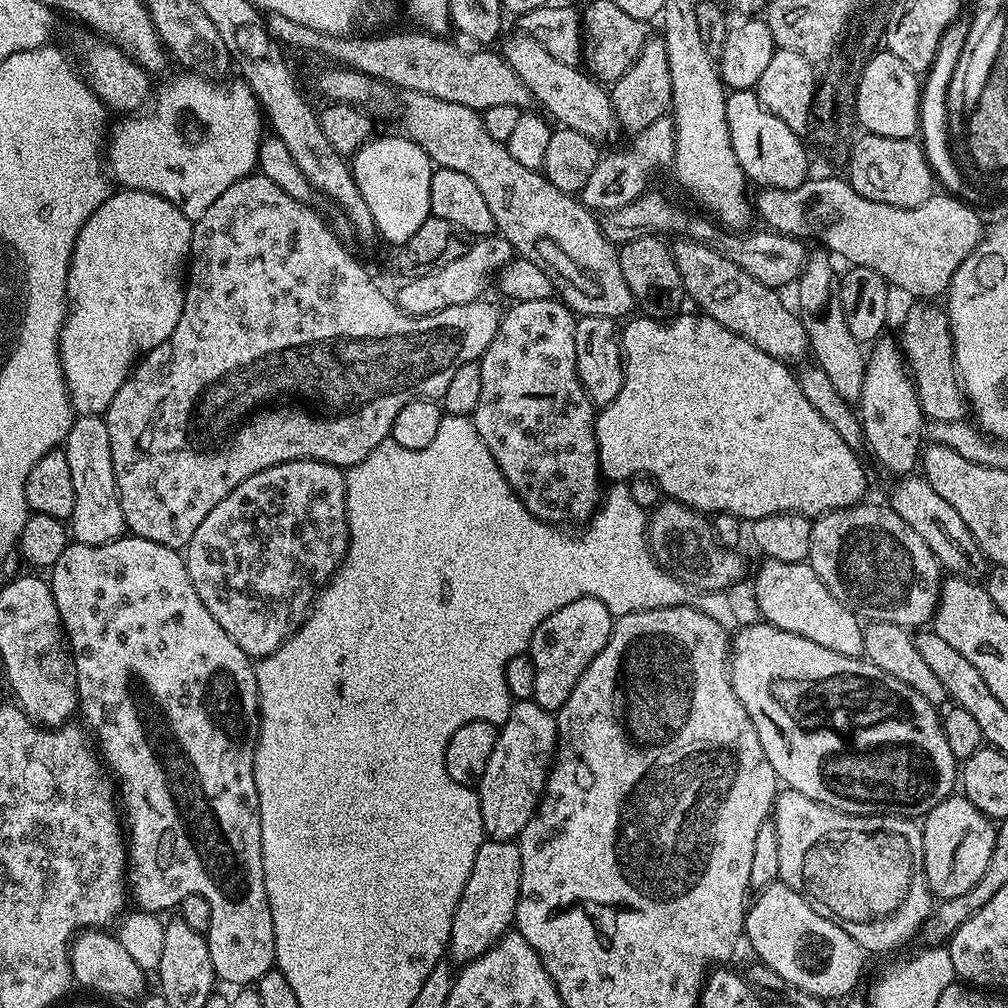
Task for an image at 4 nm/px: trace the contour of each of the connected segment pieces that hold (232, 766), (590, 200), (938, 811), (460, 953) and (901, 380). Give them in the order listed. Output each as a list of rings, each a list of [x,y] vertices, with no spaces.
[[[125,534],[105,544],[69,543],[68,548],[62,550],[58,562],[54,562],[50,569],[50,583],[76,667],[79,715],[84,715],[83,723],[87,731],[94,734],[94,744],[103,763],[110,766],[111,775],[118,781],[118,796],[126,813],[126,883],[134,904],[136,900],[135,907],[142,912],[164,914],[172,903],[172,907],[177,903],[176,892],[198,894],[206,898],[206,902],[210,902],[210,926],[206,935],[210,962],[214,962],[217,981],[224,983],[225,980],[228,984],[236,984],[235,986],[255,985],[267,972],[273,971],[276,962],[276,935],[264,881],[260,803],[258,790],[254,786],[254,754],[256,735],[260,732],[260,703],[253,657],[248,656],[242,646],[238,646],[238,642],[234,642],[234,638],[230,638],[230,634],[226,634],[226,630],[222,630],[222,626],[214,622],[210,610],[202,606],[198,590],[194,590],[194,582],[190,582],[184,556],[177,549],[167,548],[158,542]]]
[[[665,114],[658,122],[650,122],[642,132],[631,137],[632,145],[621,152],[607,152],[601,155],[598,166],[590,173],[586,186],[579,193],[579,199],[596,214],[607,214],[628,206],[649,191],[648,179],[652,176],[652,160],[674,161],[676,149],[676,126],[671,115]]]
[[[963,794],[946,797],[934,810],[923,817],[922,854],[928,889],[937,901],[958,898],[966,894],[986,874],[994,854],[997,825],[978,810],[978,806],[966,799]]]
[[[485,839],[474,858],[474,870],[470,870],[470,878],[466,878],[464,897],[458,902],[450,930],[447,951],[457,965],[466,965],[474,958],[486,954],[486,950],[494,947],[504,933],[513,927],[521,874],[519,843]]]
[[[881,338],[871,345],[870,351],[867,353],[866,363],[864,365],[864,381],[862,382],[862,394],[860,395],[860,399],[858,401],[858,415],[860,417],[860,425],[862,426],[862,430],[864,431],[865,445],[870,452],[872,450],[872,454],[876,458],[877,462],[880,463],[886,471],[893,472],[893,477],[903,478],[909,475],[909,473],[911,473],[913,469],[915,469],[912,468],[915,466],[915,464],[917,467],[918,461],[921,459],[922,456],[922,443],[920,444],[920,436],[922,440],[922,433],[925,431],[926,428],[926,417],[923,412],[922,406],[919,404],[918,394],[916,393],[916,388],[912,383],[912,378],[909,375],[909,369],[907,364],[905,363],[904,353],[901,351],[901,345],[897,343],[895,339],[894,341],[892,341],[887,340],[887,338]]]

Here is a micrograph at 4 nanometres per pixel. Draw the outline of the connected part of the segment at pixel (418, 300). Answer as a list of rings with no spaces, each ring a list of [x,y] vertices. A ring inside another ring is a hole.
[[[493,234],[477,239],[468,247],[462,258],[454,258],[454,262],[446,262],[438,270],[430,270],[430,274],[413,276],[403,281],[397,292],[394,292],[396,305],[407,316],[428,316],[450,306],[462,306],[466,302],[474,302],[485,295],[488,288],[488,275],[499,273],[514,259],[514,253],[510,242],[506,242],[503,236]]]

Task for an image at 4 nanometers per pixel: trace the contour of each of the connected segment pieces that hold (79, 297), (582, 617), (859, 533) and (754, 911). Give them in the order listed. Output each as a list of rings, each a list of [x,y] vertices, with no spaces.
[[[120,188],[113,191],[104,199],[102,206],[98,206],[98,210],[94,210],[90,214],[90,218],[86,218],[82,230],[76,236],[70,258],[66,278],[68,315],[65,316],[64,325],[60,331],[60,361],[64,371],[64,381],[68,387],[68,397],[72,407],[79,415],[99,416],[107,412],[110,402],[114,402],[114,394],[118,394],[118,390],[128,380],[134,365],[141,359],[142,353],[154,350],[162,342],[166,342],[166,338],[170,338],[170,334],[174,334],[174,326],[178,326],[178,318],[182,318],[186,265],[189,263],[192,251],[192,226],[193,221],[187,220],[182,214],[182,210],[178,210],[178,206],[166,202],[166,198],[133,188]]]
[[[583,596],[570,606],[562,606],[538,630],[530,645],[530,655],[534,662],[534,694],[532,700],[550,713],[557,713],[560,707],[570,698],[570,690],[582,678],[586,666],[598,658],[602,646],[612,637],[614,617],[609,608],[598,598]]]
[[[861,502],[839,512],[826,512],[813,523],[810,530],[810,550],[806,563],[812,567],[814,574],[822,578],[826,590],[834,594],[853,612],[868,622],[890,622],[909,630],[920,630],[924,624],[936,615],[940,604],[940,586],[942,569],[936,555],[894,514],[887,504],[868,504]]]
[[[783,882],[759,889],[756,901],[747,905],[744,913],[744,936],[746,944],[756,951],[755,959],[761,965],[770,966],[790,988],[797,988],[825,1002],[847,998],[860,988],[860,975],[864,972],[866,953],[862,945],[854,942],[842,926],[822,918]]]

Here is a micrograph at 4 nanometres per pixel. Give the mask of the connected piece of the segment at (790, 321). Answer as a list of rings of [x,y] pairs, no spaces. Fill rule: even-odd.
[[[676,238],[670,244],[672,257],[684,283],[689,301],[697,304],[699,311],[734,334],[744,336],[758,350],[770,358],[795,365],[795,360],[809,355],[808,335],[795,311],[780,301],[781,293],[740,269],[731,255],[723,256],[720,250],[689,238]]]

